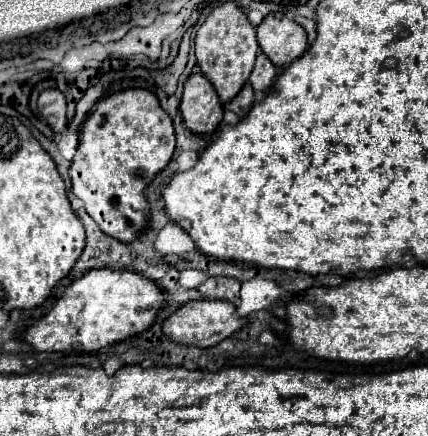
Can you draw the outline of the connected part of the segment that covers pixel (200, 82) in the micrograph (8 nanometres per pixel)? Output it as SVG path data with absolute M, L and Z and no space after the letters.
M194 74L186 80L180 112L184 126L194 134L212 134L218 128L224 108L206 76Z

